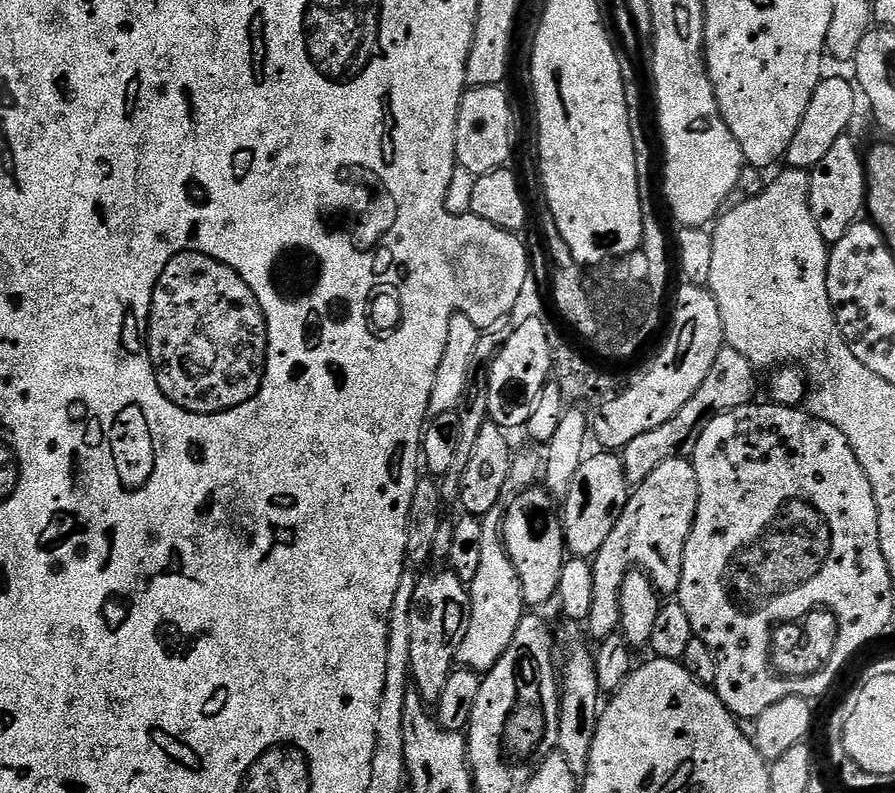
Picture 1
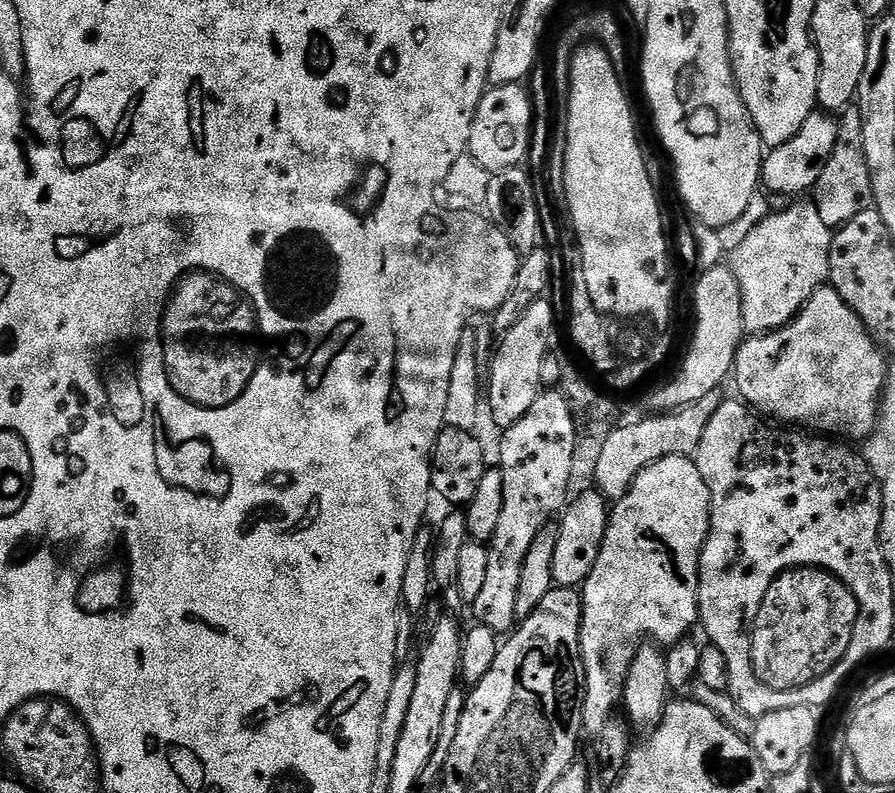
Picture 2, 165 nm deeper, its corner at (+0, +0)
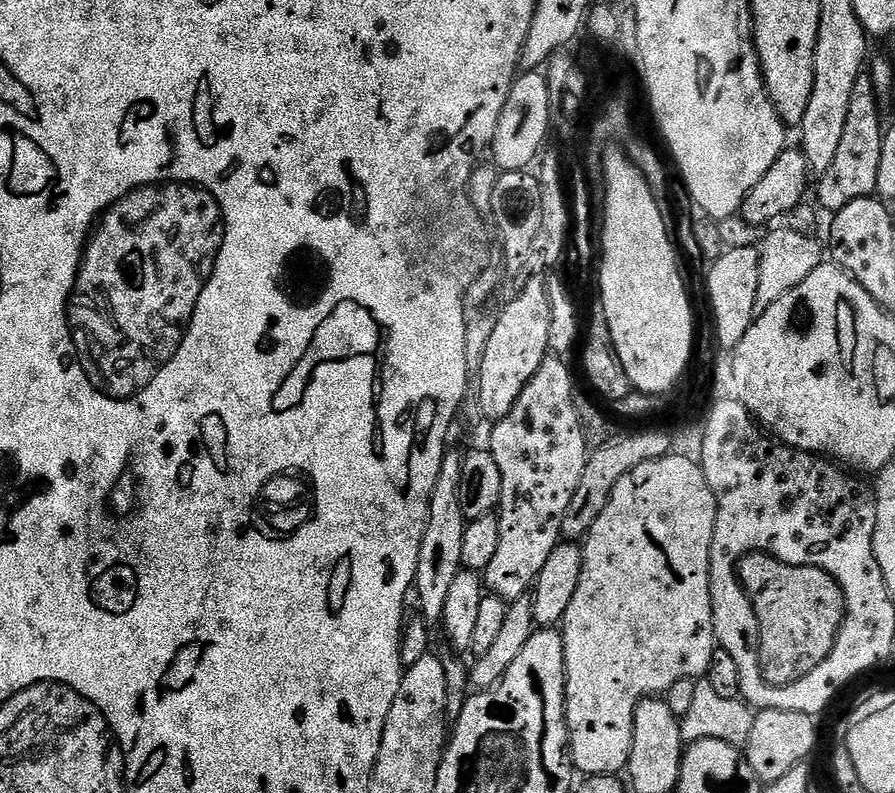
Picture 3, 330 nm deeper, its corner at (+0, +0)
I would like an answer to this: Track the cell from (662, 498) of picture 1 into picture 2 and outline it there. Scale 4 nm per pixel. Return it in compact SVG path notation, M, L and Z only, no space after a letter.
M690 456L662 458L646 466L627 494L611 505L598 562L582 585L582 728L589 737L599 736L608 717L617 711L624 679L640 645L649 640L671 646L697 627L700 555L711 513L710 490Z

